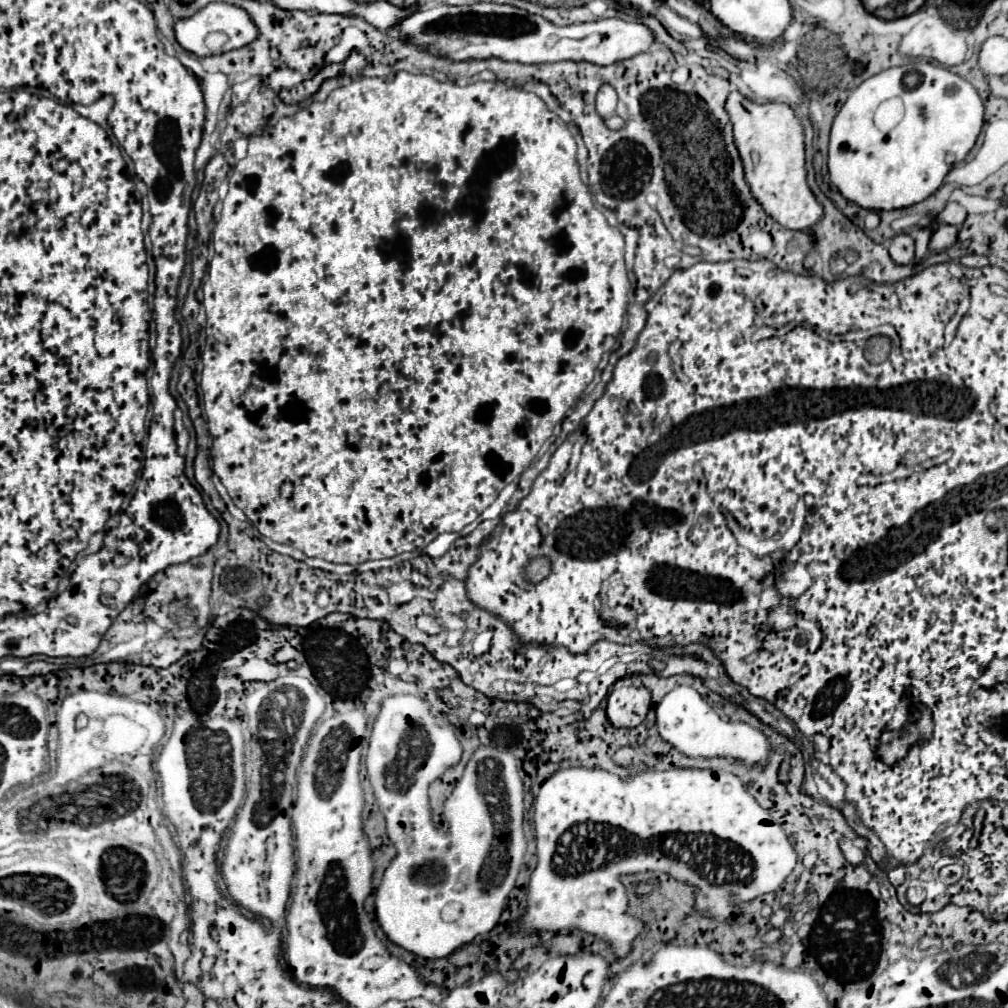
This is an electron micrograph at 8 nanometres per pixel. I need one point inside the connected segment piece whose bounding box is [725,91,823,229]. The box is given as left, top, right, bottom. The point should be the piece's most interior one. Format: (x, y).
(769, 138)

